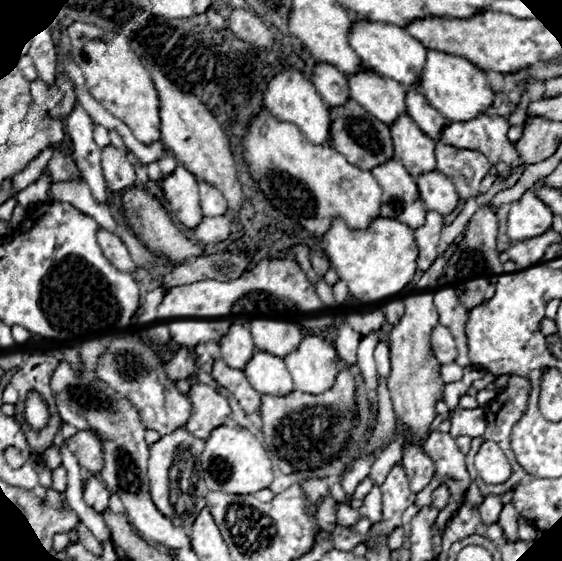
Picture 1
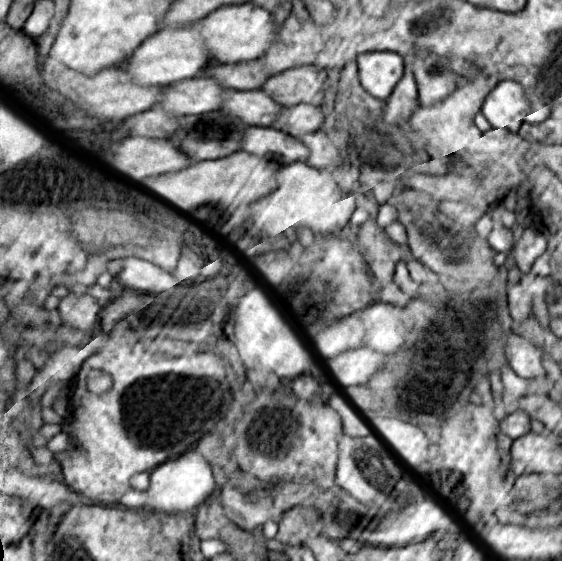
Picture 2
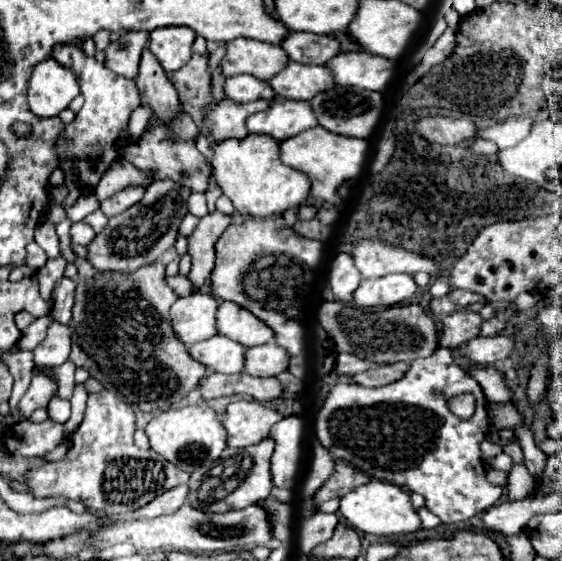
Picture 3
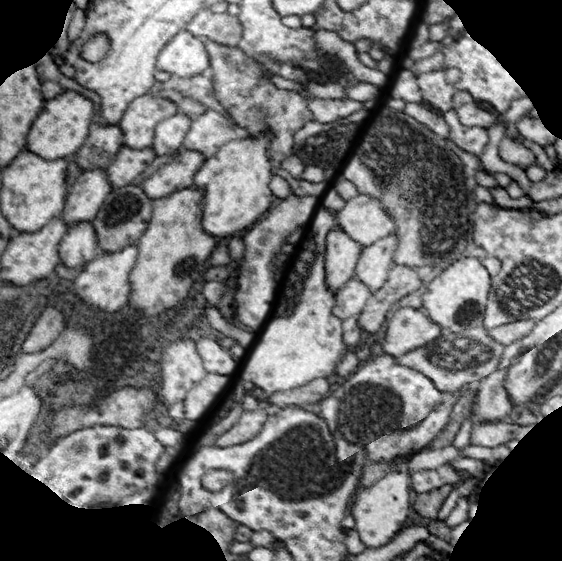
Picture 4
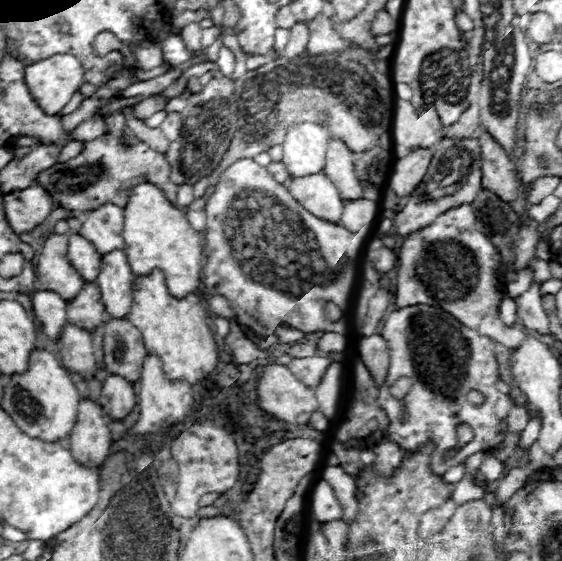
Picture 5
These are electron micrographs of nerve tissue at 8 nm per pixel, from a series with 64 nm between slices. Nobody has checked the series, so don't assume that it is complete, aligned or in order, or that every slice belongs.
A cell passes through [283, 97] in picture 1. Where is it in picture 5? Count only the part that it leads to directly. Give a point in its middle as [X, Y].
[163, 401]

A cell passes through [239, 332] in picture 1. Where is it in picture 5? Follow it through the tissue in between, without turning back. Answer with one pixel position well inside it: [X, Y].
[363, 215]

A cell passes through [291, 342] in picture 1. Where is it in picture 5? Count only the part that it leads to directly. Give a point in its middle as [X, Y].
[316, 192]

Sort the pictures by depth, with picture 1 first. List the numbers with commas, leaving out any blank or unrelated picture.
1, 2, 3, 4, 5

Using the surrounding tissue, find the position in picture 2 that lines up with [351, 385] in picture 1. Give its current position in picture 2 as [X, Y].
[418, 314]

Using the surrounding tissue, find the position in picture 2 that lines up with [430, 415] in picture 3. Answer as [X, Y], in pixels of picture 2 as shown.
[131, 390]

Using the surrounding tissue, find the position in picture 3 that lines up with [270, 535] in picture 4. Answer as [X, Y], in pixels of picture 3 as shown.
[477, 454]

